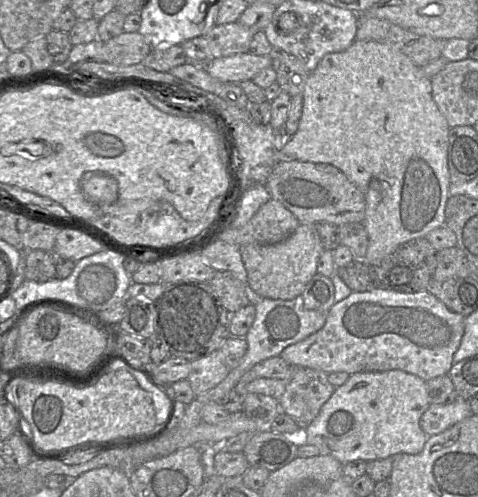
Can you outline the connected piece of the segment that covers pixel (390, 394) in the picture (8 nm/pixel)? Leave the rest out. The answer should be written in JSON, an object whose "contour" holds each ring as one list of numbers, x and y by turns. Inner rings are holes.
{"contour":[[402,370,358,372,336,387,315,420,306,429,301,429,301,435,303,442,317,446,321,455,330,455,342,464,357,460,371,462,397,454,417,455,422,452,428,439,420,420,430,405,426,381,417,375]]}

